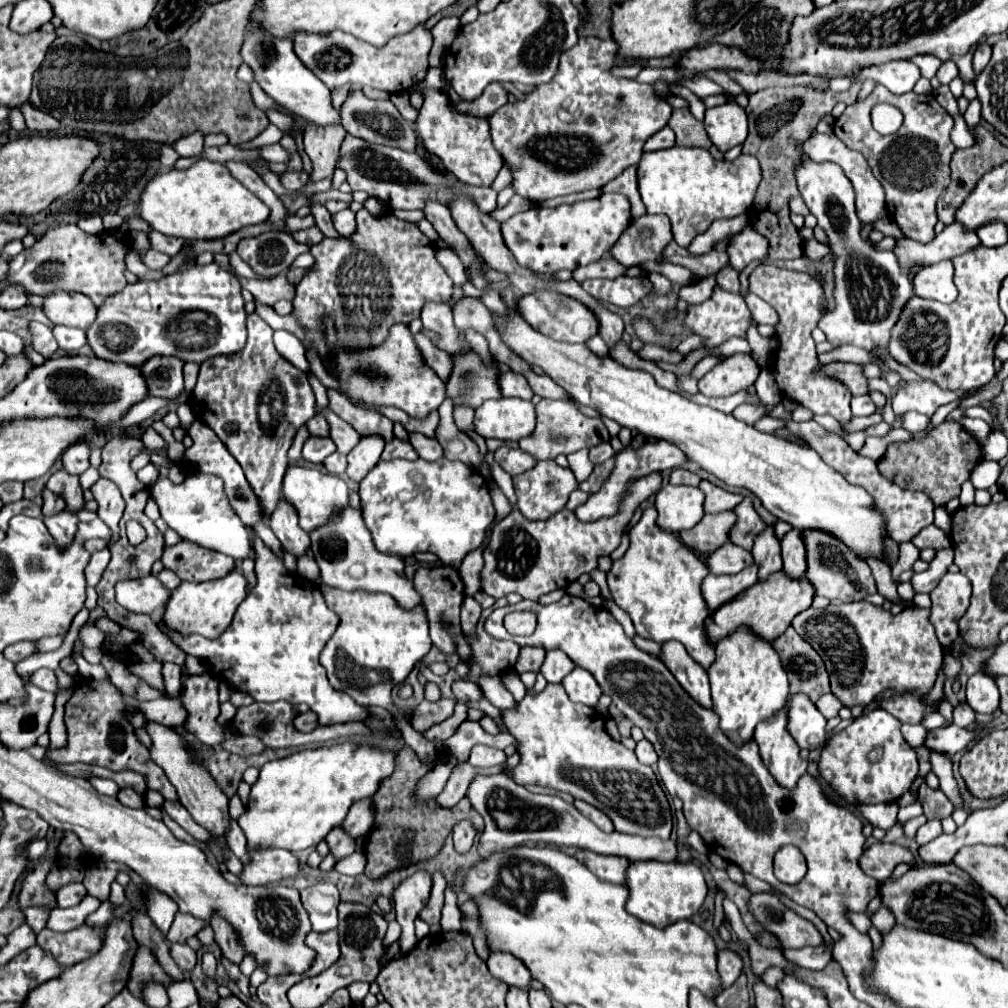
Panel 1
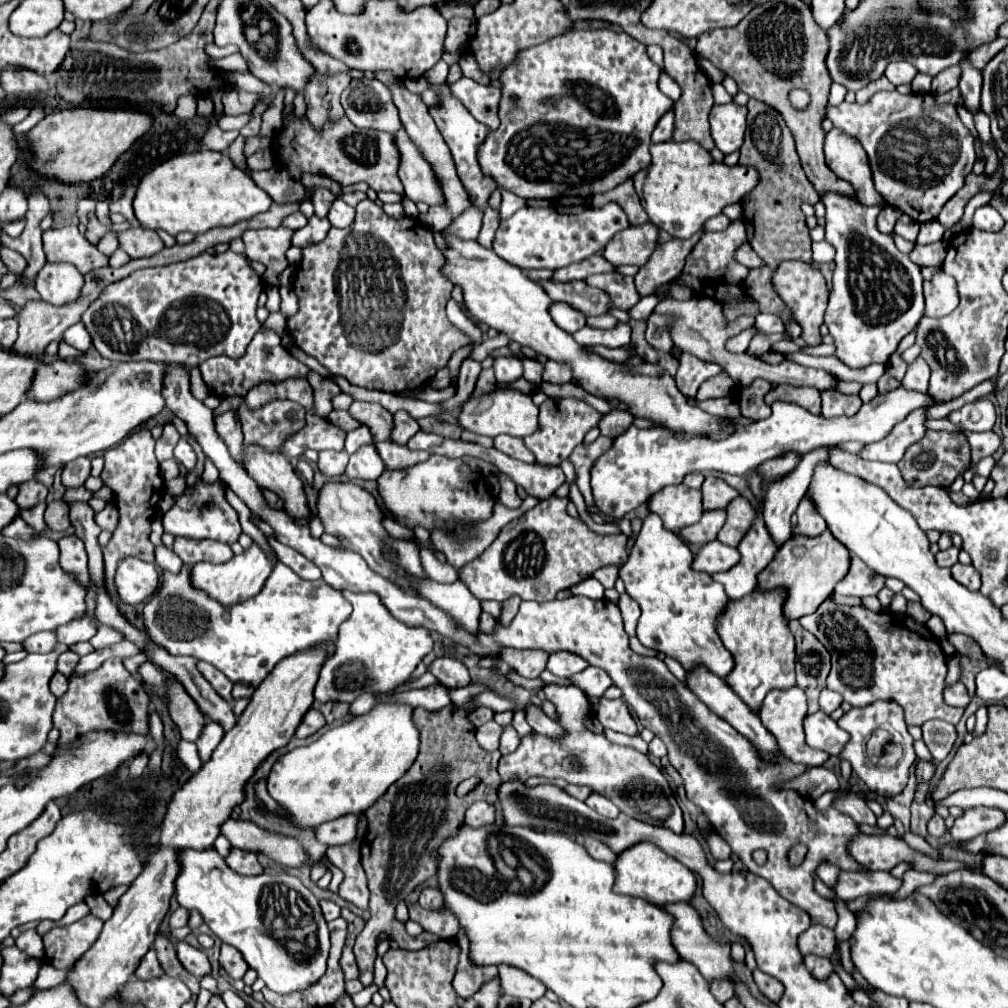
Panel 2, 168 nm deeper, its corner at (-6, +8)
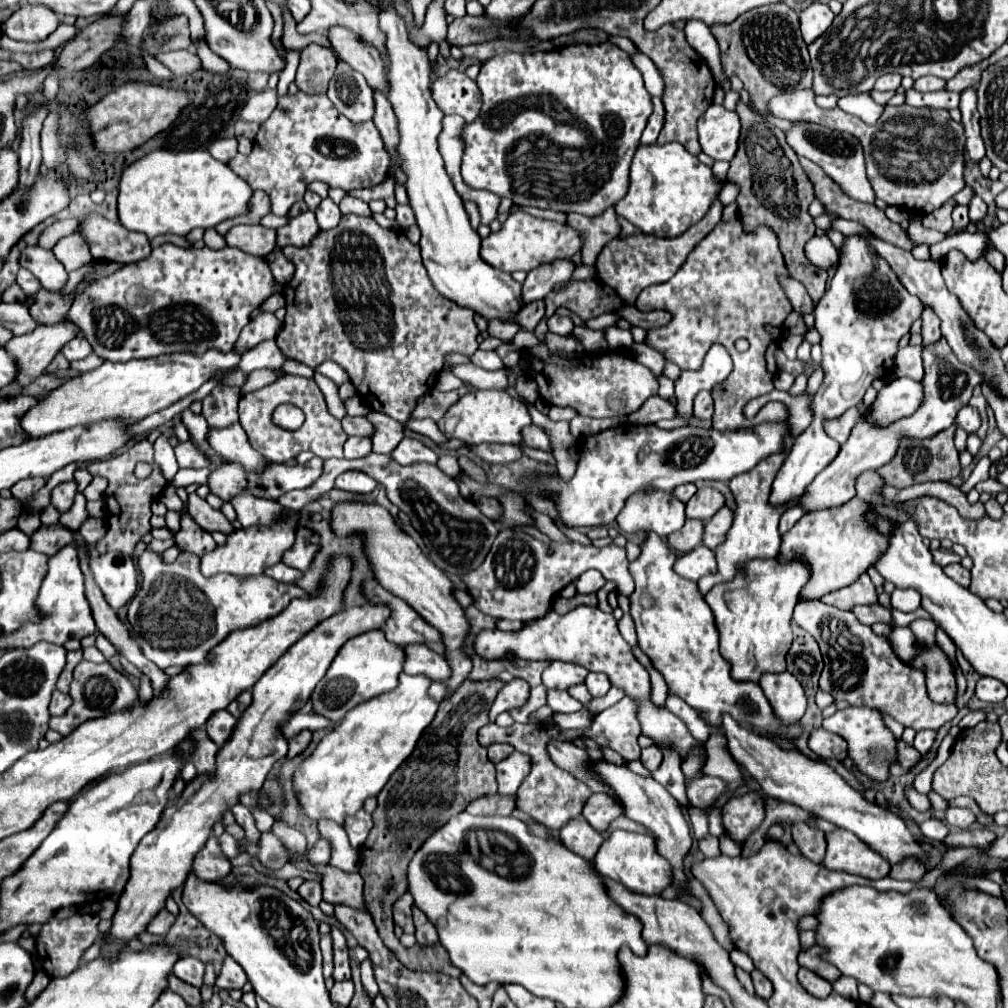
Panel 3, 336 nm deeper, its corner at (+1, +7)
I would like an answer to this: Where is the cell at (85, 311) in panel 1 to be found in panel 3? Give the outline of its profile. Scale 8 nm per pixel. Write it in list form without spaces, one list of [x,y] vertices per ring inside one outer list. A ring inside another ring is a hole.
[[[41,246],[27,248],[21,256],[21,266],[27,268],[41,282],[41,288],[49,292],[61,292],[67,284],[67,270],[63,264],[51,250],[45,250]]]

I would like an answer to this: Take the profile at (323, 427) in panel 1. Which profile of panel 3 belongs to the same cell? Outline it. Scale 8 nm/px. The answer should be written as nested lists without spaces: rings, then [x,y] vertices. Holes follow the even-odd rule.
[[[345,416],[341,420],[343,432],[347,436],[371,436],[373,434],[373,426],[367,418],[353,418],[353,416]]]

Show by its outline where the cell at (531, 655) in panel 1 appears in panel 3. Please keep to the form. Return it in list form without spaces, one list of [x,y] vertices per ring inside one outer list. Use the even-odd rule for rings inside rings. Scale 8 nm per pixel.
[[[513,678],[511,682],[505,682],[505,686],[499,690],[499,694],[493,702],[493,708],[489,712],[489,720],[495,722],[495,718],[501,712],[523,706],[527,702],[527,698],[529,698],[529,684],[523,678]]]

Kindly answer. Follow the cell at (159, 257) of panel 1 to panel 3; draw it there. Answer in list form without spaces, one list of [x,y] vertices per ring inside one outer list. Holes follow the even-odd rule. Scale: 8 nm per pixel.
[[[89,214],[81,220],[79,230],[83,232],[93,258],[133,264],[151,254],[151,244],[145,234],[131,232],[125,226],[105,220],[97,214]]]

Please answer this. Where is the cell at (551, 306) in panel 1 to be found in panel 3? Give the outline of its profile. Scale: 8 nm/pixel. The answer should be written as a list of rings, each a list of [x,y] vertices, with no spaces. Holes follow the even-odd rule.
[[[553,314],[549,320],[549,332],[555,334],[571,334],[573,332],[573,320],[569,316],[561,316],[561,314]]]

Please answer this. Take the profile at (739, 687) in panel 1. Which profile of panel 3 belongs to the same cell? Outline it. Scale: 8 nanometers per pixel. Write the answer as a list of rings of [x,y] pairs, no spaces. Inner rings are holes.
[[[753,560],[745,576],[717,584],[705,596],[715,616],[721,656],[731,664],[731,678],[759,682],[765,672],[785,672],[785,654],[791,648],[791,614],[799,592],[807,582],[807,566],[799,560],[779,564],[773,560]]]

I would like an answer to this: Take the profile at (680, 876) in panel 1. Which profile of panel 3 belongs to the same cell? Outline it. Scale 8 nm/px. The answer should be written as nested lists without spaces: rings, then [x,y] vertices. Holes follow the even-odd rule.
[[[615,830],[609,840],[605,840],[595,856],[595,868],[601,876],[621,882],[625,888],[637,894],[659,896],[673,882],[673,866],[667,858],[657,852],[655,840],[647,834],[635,834],[625,830]]]

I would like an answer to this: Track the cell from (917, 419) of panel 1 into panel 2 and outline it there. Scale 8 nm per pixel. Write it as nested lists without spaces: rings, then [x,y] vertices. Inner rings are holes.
[[[980,397],[974,403],[968,403],[962,409],[954,411],[948,419],[968,431],[990,431],[996,421],[996,411],[990,399]]]

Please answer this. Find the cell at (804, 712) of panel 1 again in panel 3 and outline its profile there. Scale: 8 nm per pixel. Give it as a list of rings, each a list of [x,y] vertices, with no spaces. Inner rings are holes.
[[[823,728],[811,730],[807,744],[817,756],[821,756],[825,760],[843,760],[843,758],[847,758],[847,742],[841,736],[833,734],[833,732],[827,732]]]

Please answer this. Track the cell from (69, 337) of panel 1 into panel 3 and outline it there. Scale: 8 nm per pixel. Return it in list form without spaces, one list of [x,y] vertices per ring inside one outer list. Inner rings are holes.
[[[77,334],[73,340],[69,340],[65,346],[63,346],[63,350],[61,350],[61,354],[67,358],[67,360],[81,360],[81,358],[85,358],[85,356],[89,356],[93,350],[91,350],[91,344],[83,338],[83,334]]]

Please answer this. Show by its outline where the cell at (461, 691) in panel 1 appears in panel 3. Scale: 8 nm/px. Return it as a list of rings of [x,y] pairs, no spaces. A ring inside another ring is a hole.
[[[415,644],[415,646],[405,646],[407,650],[407,662],[405,670],[407,674],[423,674],[433,682],[443,682],[451,678],[451,666],[445,660],[445,656],[433,652],[425,644]]]

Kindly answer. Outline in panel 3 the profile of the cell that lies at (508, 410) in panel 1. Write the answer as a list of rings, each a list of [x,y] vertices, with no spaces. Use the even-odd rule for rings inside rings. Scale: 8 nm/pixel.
[[[475,390],[475,392],[469,392],[469,394],[465,394],[465,396],[461,396],[459,402],[455,402],[455,404],[449,408],[449,412],[445,414],[445,418],[439,420],[439,428],[441,428],[443,432],[445,432],[445,426],[443,426],[443,424],[445,424],[447,416],[451,416],[451,418],[457,416],[457,418],[459,418],[459,422],[457,422],[455,430],[451,432],[451,436],[463,440],[467,446],[481,444],[481,442],[519,444],[519,442],[521,442],[521,428],[527,426],[527,424],[531,424],[531,416],[529,416],[529,412],[527,412],[527,406],[525,406],[523,402],[511,398],[511,396],[509,396],[507,392],[503,392],[503,390]]]

